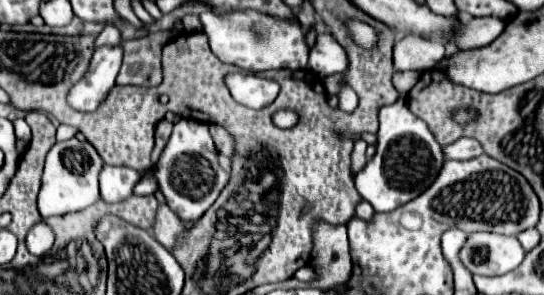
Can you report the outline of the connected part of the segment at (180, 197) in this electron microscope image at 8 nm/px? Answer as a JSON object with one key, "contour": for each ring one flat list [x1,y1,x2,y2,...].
{"contour":[[179,120,173,128,173,134,161,152,159,162,153,166,157,184,161,180,161,192,165,196,167,206,183,220,193,222,199,220,201,214,217,200,223,186,231,176,231,160,221,156,215,150,213,138,209,134,209,126,199,120]]}

